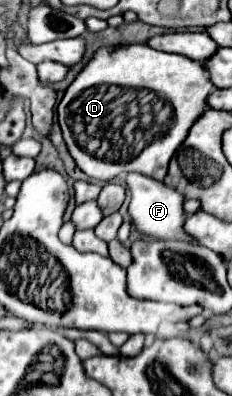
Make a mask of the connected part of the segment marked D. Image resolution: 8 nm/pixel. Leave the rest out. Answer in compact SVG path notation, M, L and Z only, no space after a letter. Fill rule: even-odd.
M148 45L102 47L94 53L90 63L78 73L78 77L66 89L58 105L58 121L72 159L76 161L78 169L84 171L90 179L110 181L118 177L122 171L138 171L162 181L166 177L172 155L186 139L194 121L208 109L206 99L212 93L212 87L214 85L206 73L206 67L200 61L192 61L184 55L162 53ZM118 105L122 105L122 113L118 113Z

